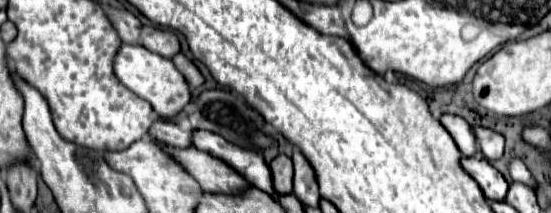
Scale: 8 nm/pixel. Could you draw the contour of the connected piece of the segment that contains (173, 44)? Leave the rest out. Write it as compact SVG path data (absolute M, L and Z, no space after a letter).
M142 27L142 33L140 33L140 43L162 55L162 57L174 57L178 51L180 51L180 43L178 43L178 37L168 31L168 29L156 29L156 27Z

